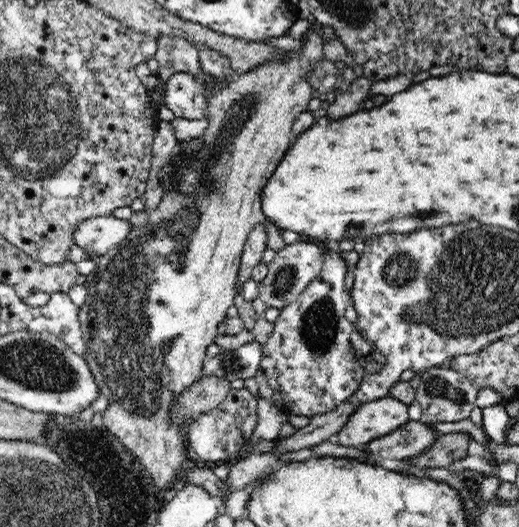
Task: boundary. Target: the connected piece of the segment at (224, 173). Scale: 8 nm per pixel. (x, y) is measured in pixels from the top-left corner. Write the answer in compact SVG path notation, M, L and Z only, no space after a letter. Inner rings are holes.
M312 20L315 24L312 30L302 35L303 47L297 51L286 51L286 58L277 60L269 60L263 62L256 68L250 69L245 73L236 75L233 81L221 87L217 94L213 97L208 96L205 99L207 102L207 117L209 117L207 131L204 131L202 147L197 151L197 168L201 170L201 179L198 189L194 191L194 197L189 194L181 194L181 180L179 173L183 171L183 165L187 163L184 154L178 153L171 157L171 160L162 167L161 174L169 174L172 178L171 187L161 200L159 207L149 214L149 221L143 227L134 228L128 236L121 241L120 244L115 245L106 255L101 256L96 261L96 268L90 274L86 275L86 280L83 286L88 291L86 302L80 307L79 322L83 333L84 342L86 343L86 350L83 355L88 366L92 370L93 377L99 387L100 393L106 395L108 400L117 401L119 405L109 405L102 413L102 425L104 425L115 437L121 440L121 443L127 447L131 454L135 455L145 470L151 474L153 484L159 489L169 489L173 487L173 483L179 479L179 471L187 469L185 466L185 447L187 441L181 435L181 427L177 427L180 422L173 422L171 418L171 411L177 403L179 403L180 393L184 392L185 388L192 386L200 379L201 372L204 369L204 361L209 357L205 355L205 349L209 349L209 345L213 345L214 337L217 336L218 325L223 319L227 319L227 309L234 305L237 297L236 281L239 268L241 267L241 257L243 249L247 242L247 237L251 234L255 225L267 225L267 218L263 213L264 207L261 207L261 189L265 187L267 179L271 177L271 173L275 171L277 163L281 161L281 157L285 155L285 151L289 149L291 137L295 137L293 133L293 121L297 116L309 109L309 101L311 101L311 91L313 87L307 82L307 73L315 67L317 61L325 60L323 54L323 34L321 29L323 26L319 25L317 21Z

